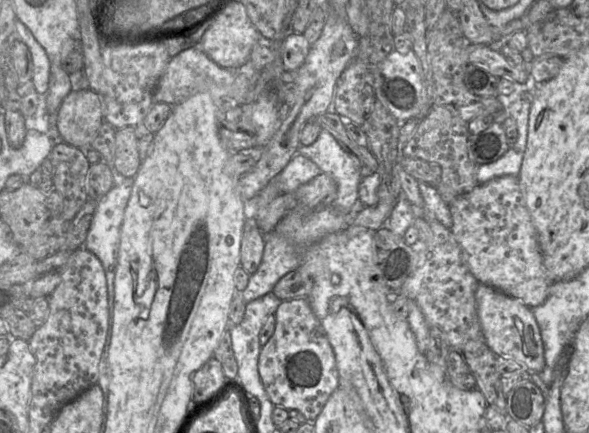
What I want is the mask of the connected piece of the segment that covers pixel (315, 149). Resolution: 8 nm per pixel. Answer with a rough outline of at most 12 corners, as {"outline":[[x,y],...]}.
{"outline":[[326,129],[297,154],[337,183],[334,206],[353,213],[361,163]]}

